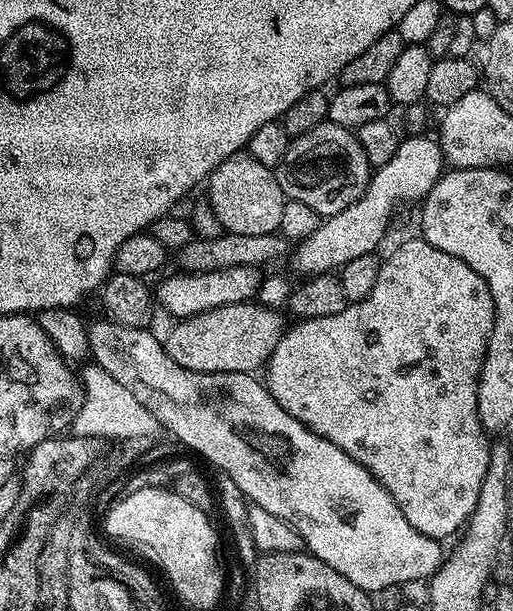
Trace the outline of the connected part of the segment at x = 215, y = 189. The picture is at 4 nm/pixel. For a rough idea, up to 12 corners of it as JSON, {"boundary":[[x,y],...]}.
{"boundary":[[238,153],[207,180],[231,233],[277,233],[285,194],[274,168]]}

